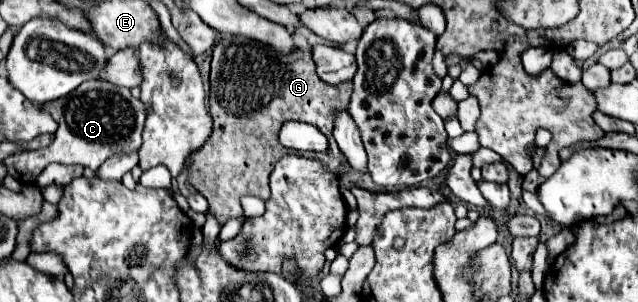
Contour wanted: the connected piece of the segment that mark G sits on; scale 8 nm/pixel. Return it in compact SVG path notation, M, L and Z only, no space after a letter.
M231 34L221 36L213 46L211 60L209 112L213 116L213 134L191 154L191 164L187 168L189 184L209 202L207 212L223 226L229 218L243 216L239 204L241 196L251 194L261 200L269 198L269 176L273 166L293 152L277 140L277 132L285 120L315 124L329 138L327 152L299 152L301 156L321 160L338 179L349 172L347 159L331 130L335 110L347 108L351 92L351 80L333 86L317 76L311 50L297 48L293 54L281 56L261 42Z

